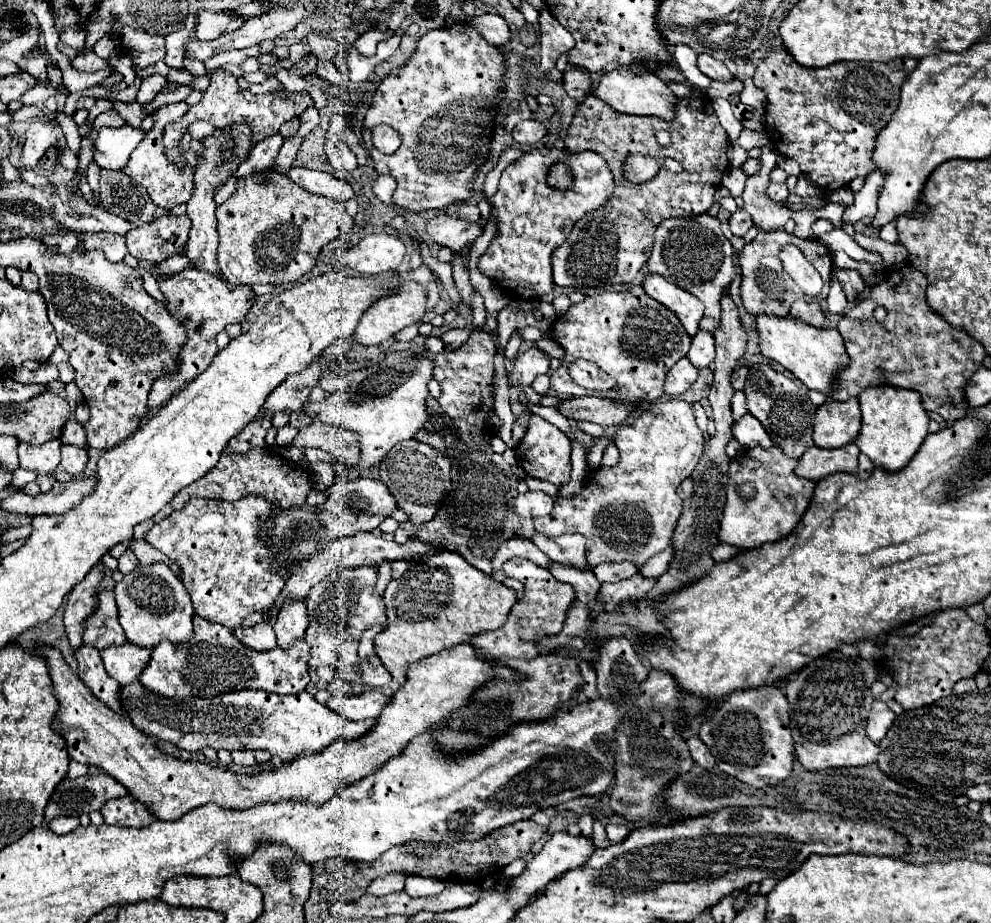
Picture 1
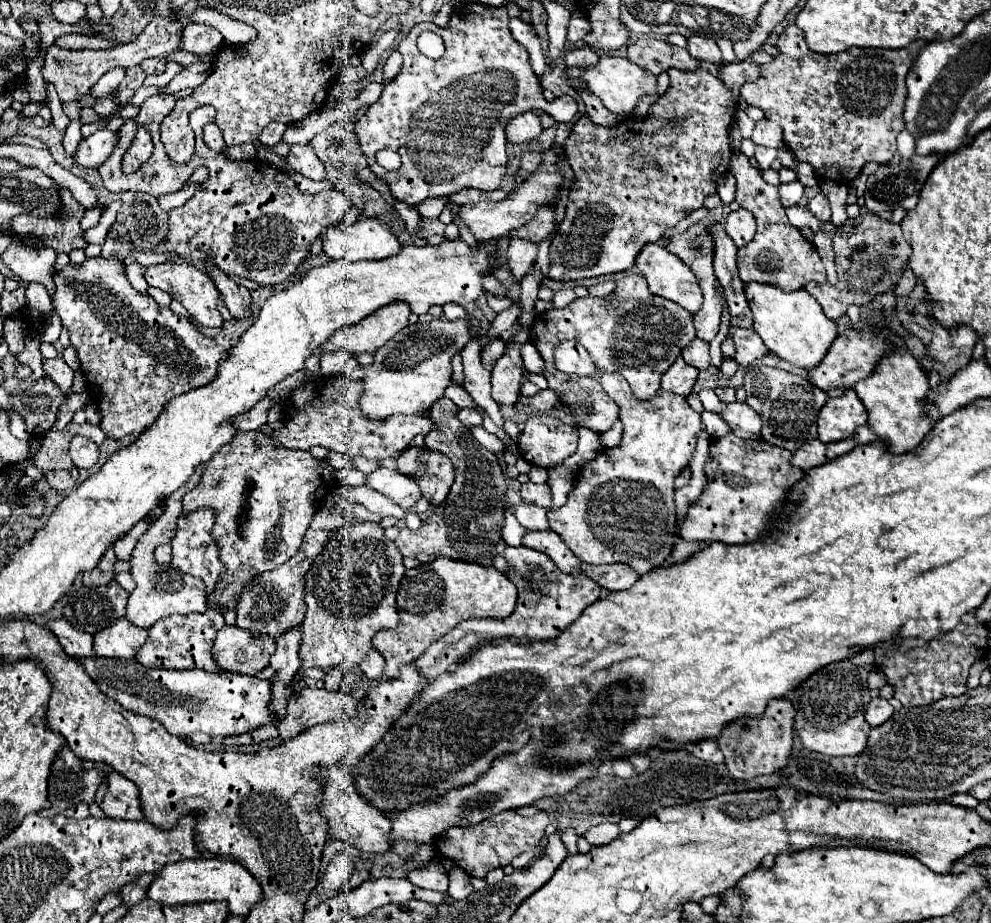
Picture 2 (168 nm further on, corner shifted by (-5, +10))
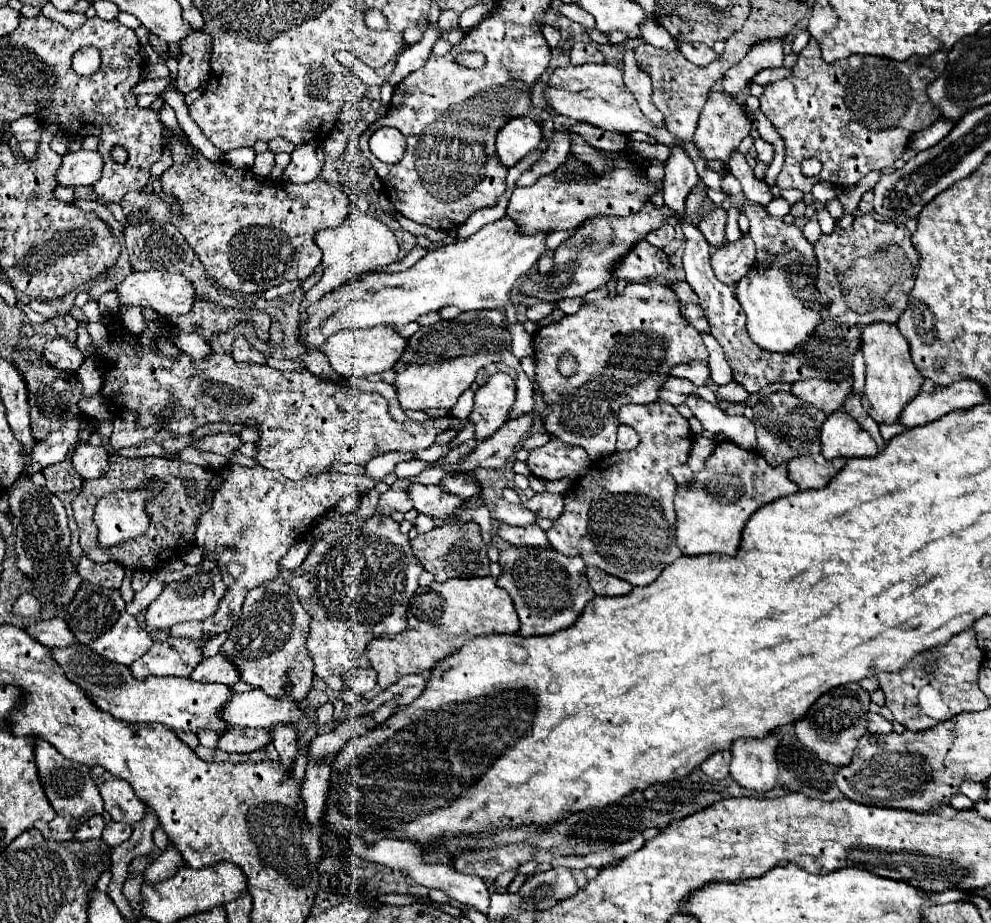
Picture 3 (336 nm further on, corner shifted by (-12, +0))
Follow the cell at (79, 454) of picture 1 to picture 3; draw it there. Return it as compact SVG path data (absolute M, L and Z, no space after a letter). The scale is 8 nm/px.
M79 444L71 462L75 472L83 478L83 480L91 480L91 478L101 478L101 474L105 474L107 470L107 452L103 446L91 446L91 444Z

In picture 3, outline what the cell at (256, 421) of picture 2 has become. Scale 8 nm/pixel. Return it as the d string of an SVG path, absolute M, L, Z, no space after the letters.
M213 434L213 436L205 436L199 442L193 442L191 446L201 450L201 452L215 452L215 454L223 454L229 456L233 452L237 452L237 448L241 446L241 438L233 436L233 434Z

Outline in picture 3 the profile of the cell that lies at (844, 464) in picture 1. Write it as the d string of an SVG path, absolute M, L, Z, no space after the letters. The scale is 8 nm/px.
M807 454L789 460L789 480L799 486L799 490L819 490L825 488L831 478L845 466L847 460L835 458L825 460L821 454Z

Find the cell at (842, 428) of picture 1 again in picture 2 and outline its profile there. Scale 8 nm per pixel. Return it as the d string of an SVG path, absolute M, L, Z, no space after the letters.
M846 390L838 398L828 398L818 416L818 438L822 442L838 442L852 438L854 430L868 420L866 408L854 390Z

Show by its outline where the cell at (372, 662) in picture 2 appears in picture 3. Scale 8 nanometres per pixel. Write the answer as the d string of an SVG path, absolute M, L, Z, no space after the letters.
M353 668L343 674L343 690L365 694L375 690L375 686L377 686L377 674L373 668Z

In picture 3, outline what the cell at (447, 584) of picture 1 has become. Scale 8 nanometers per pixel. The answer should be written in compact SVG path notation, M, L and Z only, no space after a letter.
M483 576L483 578L451 578L449 582L437 584L433 582L431 586L423 588L419 586L417 592L411 598L409 610L407 610L407 628L401 634L389 636L389 642L369 642L367 648L367 658L371 662L371 668L377 672L377 684L385 690L391 684L395 684L401 676L407 674L425 674L429 672L435 662L445 658L449 652L461 648L467 640L483 634L517 634L519 630L519 618L513 608L513 600L505 590L501 590L495 584L493 576Z

